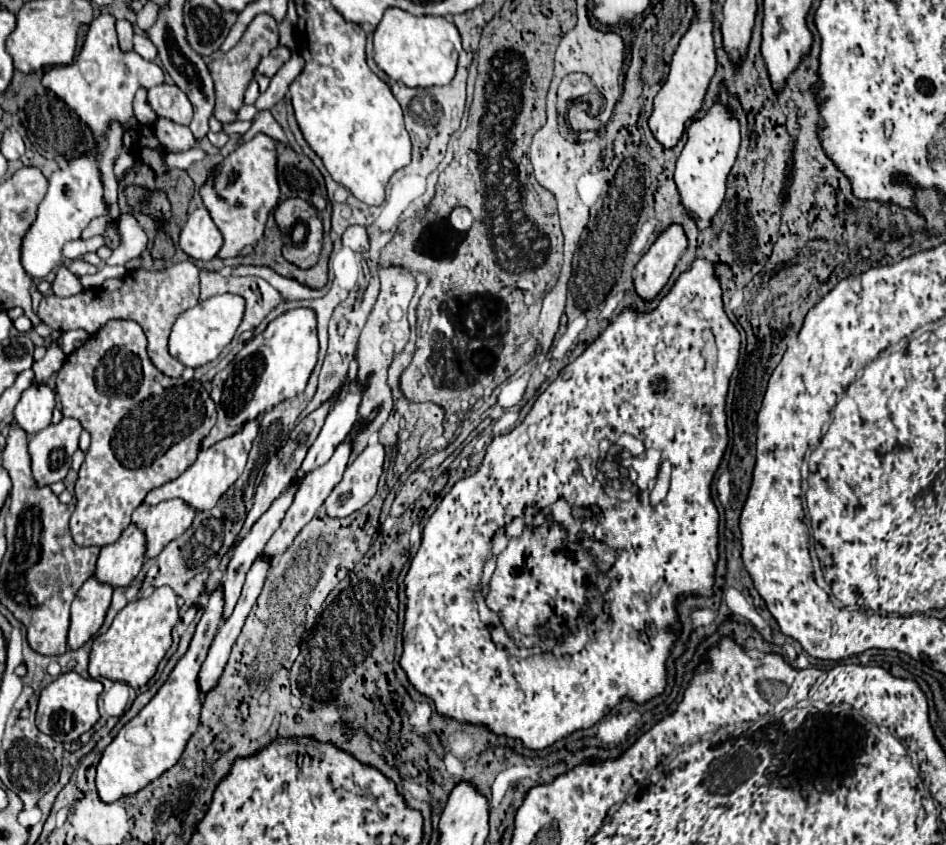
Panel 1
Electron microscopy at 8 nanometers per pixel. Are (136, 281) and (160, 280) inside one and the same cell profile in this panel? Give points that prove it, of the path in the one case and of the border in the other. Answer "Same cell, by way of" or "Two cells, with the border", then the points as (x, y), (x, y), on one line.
Same cell, by way of (149, 276)

